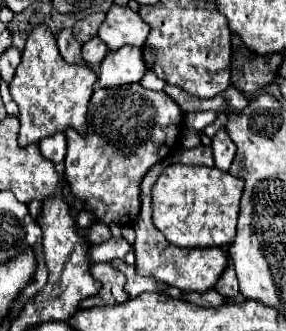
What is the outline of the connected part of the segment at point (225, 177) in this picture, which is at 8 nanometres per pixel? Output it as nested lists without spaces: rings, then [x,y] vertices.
[[[170,165],[162,171],[152,187],[154,225],[162,235],[178,247],[222,247],[236,237],[236,221],[240,211],[240,197],[244,181],[216,167],[198,165]]]

